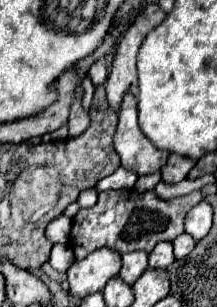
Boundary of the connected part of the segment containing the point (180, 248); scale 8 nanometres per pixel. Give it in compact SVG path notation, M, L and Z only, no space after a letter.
M183 232L183 234L179 234L179 236L173 240L173 246L175 246L175 256L177 256L177 258L183 258L183 256L187 256L187 254L193 250L195 240L193 240L187 232Z

